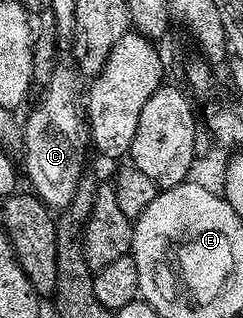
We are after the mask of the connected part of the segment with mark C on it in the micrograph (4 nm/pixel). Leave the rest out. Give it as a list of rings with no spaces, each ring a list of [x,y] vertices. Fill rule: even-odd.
[[[57,64],[52,76],[43,83],[44,95],[22,122],[22,174],[28,177],[31,193],[41,198],[53,211],[59,212],[70,204],[80,179],[85,177],[84,161],[90,155],[88,123],[82,102],[76,99],[78,74],[71,65]]]

